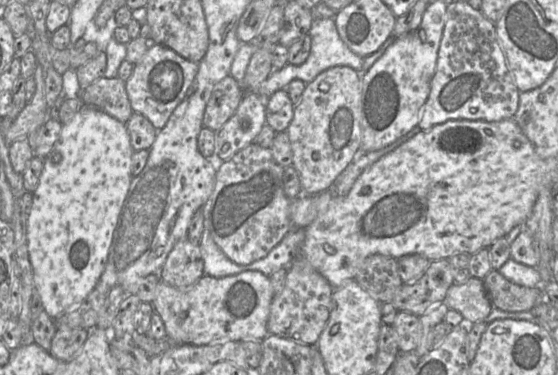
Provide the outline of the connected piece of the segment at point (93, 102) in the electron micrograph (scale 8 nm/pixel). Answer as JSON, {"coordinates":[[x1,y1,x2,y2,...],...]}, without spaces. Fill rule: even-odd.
{"coordinates":[[103,76,88,86,81,86,79,99,85,106,97,108,125,124,133,114,126,82,119,77]]}

